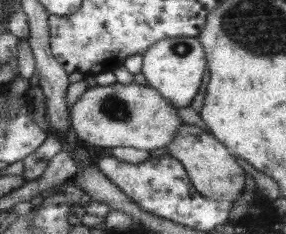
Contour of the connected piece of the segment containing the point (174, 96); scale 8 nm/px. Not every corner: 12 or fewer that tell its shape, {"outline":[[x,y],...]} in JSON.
{"outline":[[171,37],[142,54],[148,86],[191,106],[206,73],[197,37]]}

